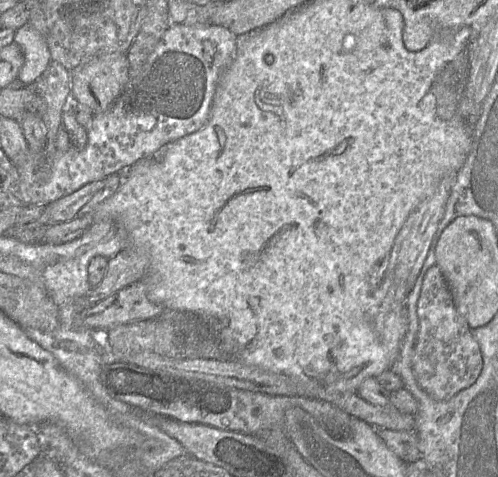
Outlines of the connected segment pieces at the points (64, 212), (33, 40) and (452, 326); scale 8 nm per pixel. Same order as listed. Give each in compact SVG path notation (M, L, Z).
M104 179L90 182L75 192L46 205L42 224L58 224L76 218L81 208L103 186Z
M28 22L16 30L13 41L21 47L24 54L18 79L25 85L31 85L52 60L47 42Z
M435 264L425 273L417 302L419 329L413 348L412 370L418 385L437 401L471 386L482 366L480 346L465 318L457 311L448 284Z

